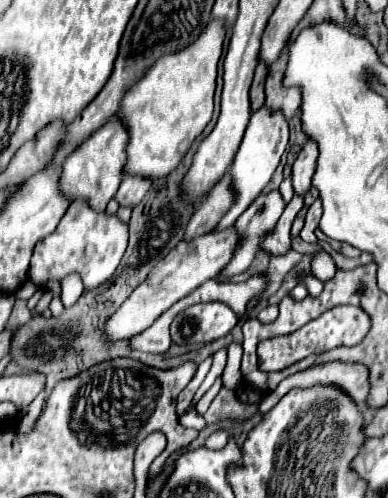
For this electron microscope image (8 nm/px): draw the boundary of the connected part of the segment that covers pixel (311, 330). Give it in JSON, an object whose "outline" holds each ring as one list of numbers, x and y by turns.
{"outline":[[335,306,327,312,323,312,319,318,307,322,293,334,273,336,273,338,263,340,257,348,258,367,265,372,279,371,309,354,319,354,319,352,331,350,335,346,355,346,365,338,369,328,371,328,371,318,361,306]]}

